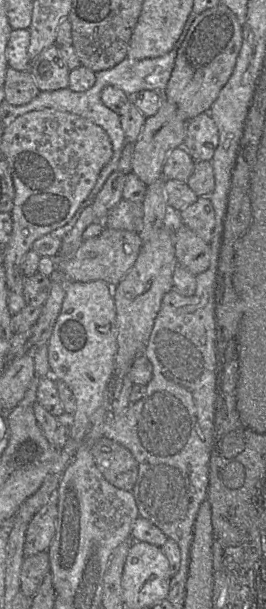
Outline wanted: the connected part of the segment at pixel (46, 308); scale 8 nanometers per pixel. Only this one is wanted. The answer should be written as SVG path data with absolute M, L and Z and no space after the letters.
M56 270L52 276L49 297L42 306L41 315L36 322L37 333L33 337L34 349L39 345L47 344L51 337L57 318L61 312L67 282L71 281L66 281Z

